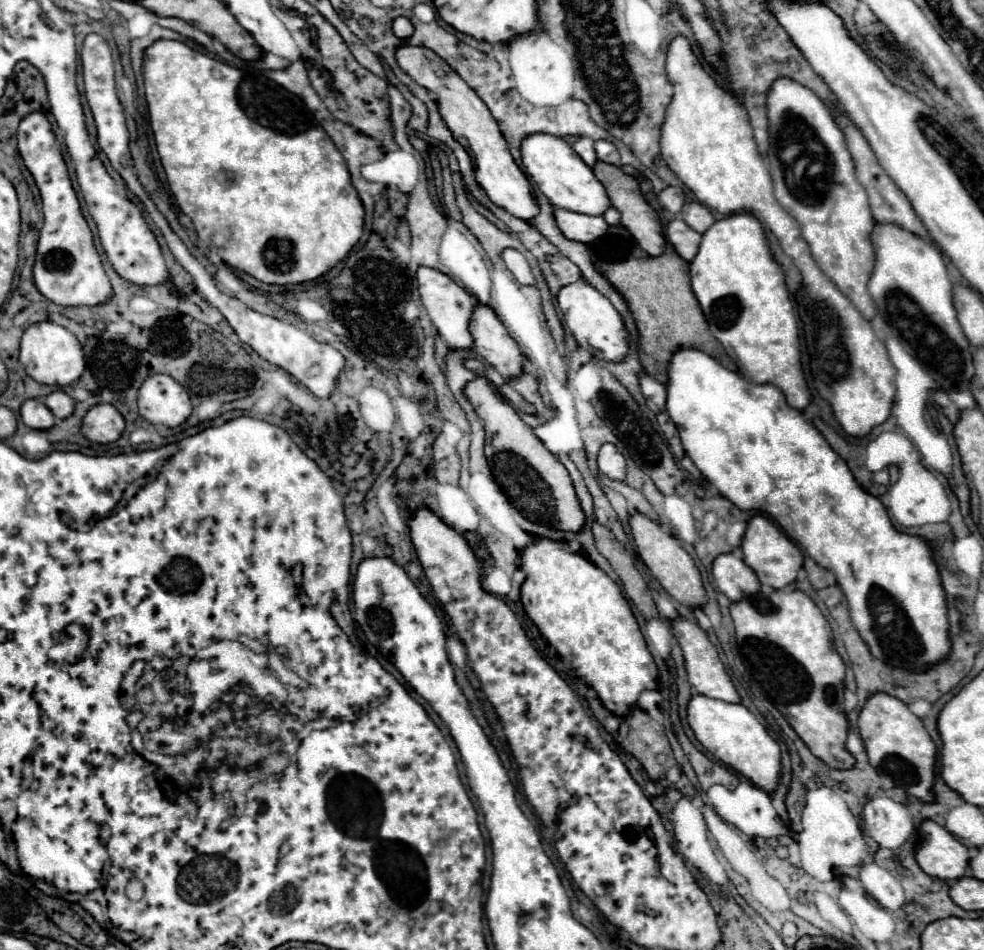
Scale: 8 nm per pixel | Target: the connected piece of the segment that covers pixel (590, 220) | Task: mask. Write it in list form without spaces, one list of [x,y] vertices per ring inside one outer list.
[[[556,209],[554,217],[556,217],[560,231],[572,241],[594,243],[608,231],[608,223],[604,221],[604,217],[582,215],[582,213],[566,211],[566,209]]]

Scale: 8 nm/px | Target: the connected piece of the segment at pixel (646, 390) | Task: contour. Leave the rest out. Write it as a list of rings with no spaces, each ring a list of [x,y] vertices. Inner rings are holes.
[[[642,375],[640,377],[640,387],[642,387],[642,393],[646,397],[646,405],[654,413],[666,409],[666,387],[662,383],[652,379],[650,375]]]

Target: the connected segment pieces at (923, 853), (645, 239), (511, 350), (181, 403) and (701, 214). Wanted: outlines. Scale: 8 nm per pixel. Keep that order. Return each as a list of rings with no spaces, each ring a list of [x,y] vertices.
[[[924,821],[920,827],[924,841],[916,851],[916,861],[924,873],[942,881],[958,881],[968,869],[968,847],[934,821]]]
[[[598,161],[598,163],[594,165],[594,175],[604,183],[612,205],[622,213],[622,225],[632,233],[632,237],[638,241],[638,245],[640,245],[648,255],[652,255],[652,257],[662,255],[664,249],[666,249],[666,239],[664,239],[664,233],[662,233],[662,223],[660,223],[658,213],[644,201],[638,181],[636,181],[634,177],[626,175],[620,167],[610,165],[610,163],[602,163],[602,161]]]
[[[476,305],[470,331],[474,335],[474,351],[504,379],[516,379],[524,371],[524,353],[518,343],[508,335],[502,321],[493,309],[486,305]]]
[[[150,375],[140,387],[138,409],[152,425],[162,423],[166,427],[178,427],[190,417],[192,403],[184,387],[170,375]]]
[[[690,201],[682,207],[682,213],[680,217],[698,233],[704,233],[708,227],[714,225],[714,215],[710,213],[708,207],[704,207],[702,203],[696,203],[696,201]]]

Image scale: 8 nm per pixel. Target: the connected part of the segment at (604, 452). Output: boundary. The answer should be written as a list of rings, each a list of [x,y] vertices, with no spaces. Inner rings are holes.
[[[604,443],[598,453],[598,469],[608,479],[624,481],[626,479],[626,459],[612,443]]]

